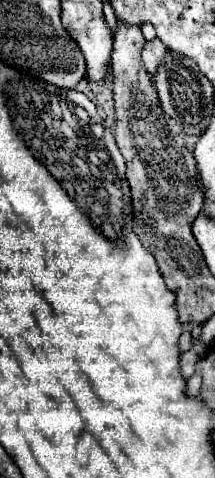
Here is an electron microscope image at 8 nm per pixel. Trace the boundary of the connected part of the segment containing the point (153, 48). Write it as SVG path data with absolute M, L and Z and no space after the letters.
M154 38L150 42L144 44L142 48L142 62L144 62L144 68L148 70L150 76L156 74L160 62L164 60L164 54L168 52L168 48L164 46L164 42L160 42L160 38Z

